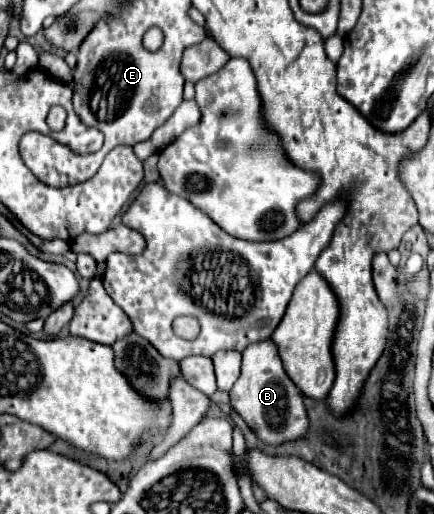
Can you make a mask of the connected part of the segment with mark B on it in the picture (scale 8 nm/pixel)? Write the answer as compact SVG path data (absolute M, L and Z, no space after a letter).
M263 340L243 350L241 376L233 384L229 398L231 406L243 418L243 422L257 434L261 442L269 446L301 440L309 432L309 416L303 404L303 396L285 374L277 356L277 346L271 340Z

